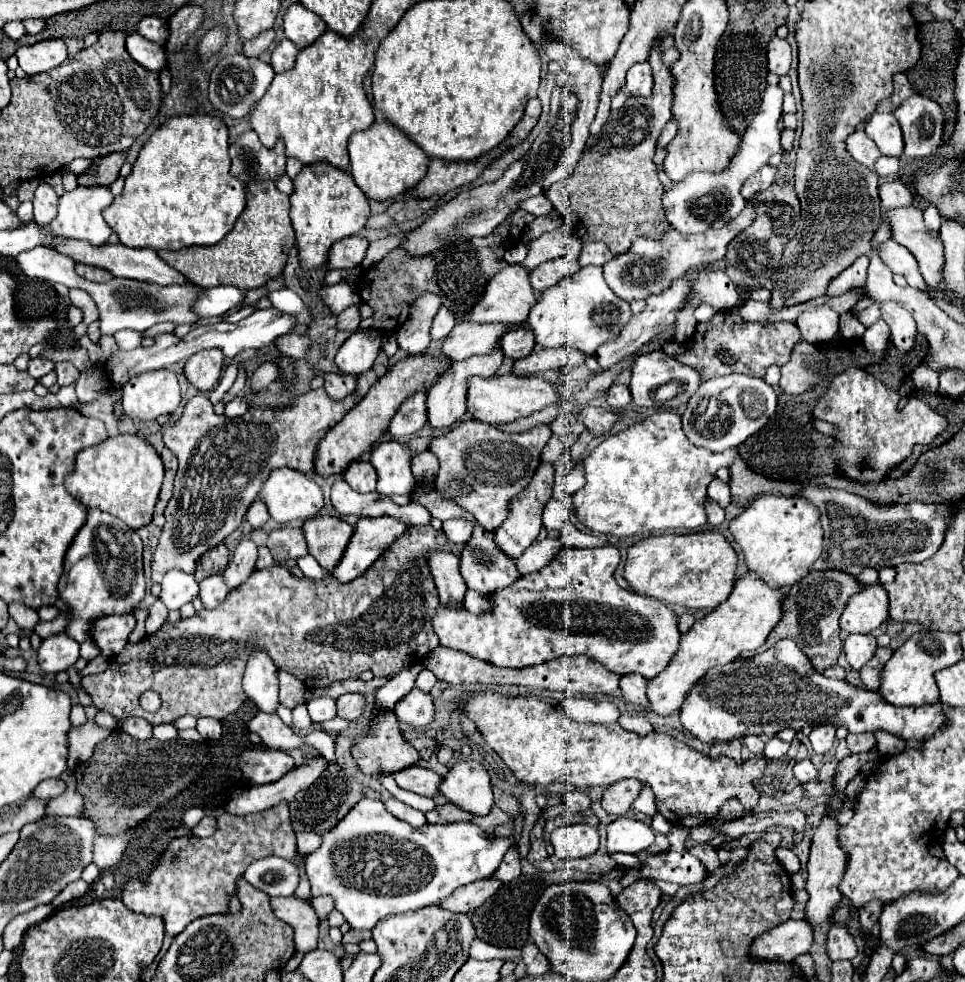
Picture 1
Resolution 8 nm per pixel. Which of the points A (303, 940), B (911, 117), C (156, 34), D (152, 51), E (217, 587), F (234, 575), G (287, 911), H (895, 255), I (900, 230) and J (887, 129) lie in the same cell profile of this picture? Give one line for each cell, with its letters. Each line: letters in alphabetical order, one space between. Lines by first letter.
A G
B
C
D
E
F
H
I
J

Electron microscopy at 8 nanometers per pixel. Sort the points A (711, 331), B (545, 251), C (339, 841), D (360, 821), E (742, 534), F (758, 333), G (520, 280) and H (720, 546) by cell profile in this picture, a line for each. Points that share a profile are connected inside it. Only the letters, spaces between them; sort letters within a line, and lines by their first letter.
A F
B
C D
E
G
H

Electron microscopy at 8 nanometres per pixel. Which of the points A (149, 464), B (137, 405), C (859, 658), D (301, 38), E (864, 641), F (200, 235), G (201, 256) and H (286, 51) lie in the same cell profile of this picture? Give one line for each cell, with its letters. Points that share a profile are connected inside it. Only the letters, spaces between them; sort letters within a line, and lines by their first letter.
A
B
C E
D
F
G
H

